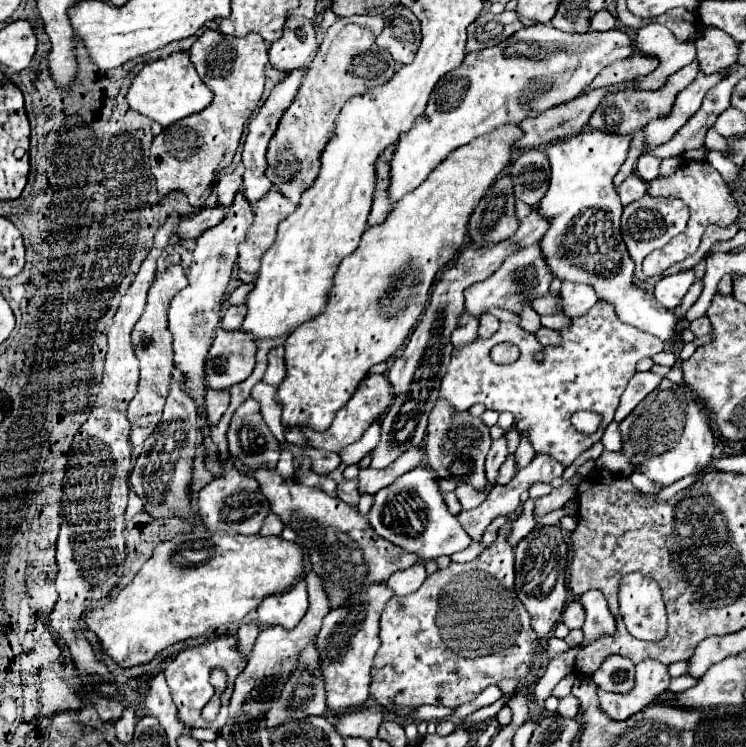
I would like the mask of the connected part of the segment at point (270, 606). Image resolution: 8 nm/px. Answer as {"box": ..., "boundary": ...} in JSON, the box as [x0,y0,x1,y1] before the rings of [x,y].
{"box":[257,581,307,629],"boundary":[[[299,581],[291,591],[263,599],[263,603],[257,607],[257,619],[263,627],[279,625],[283,629],[291,629],[301,621],[305,611],[307,591],[305,581]]]}

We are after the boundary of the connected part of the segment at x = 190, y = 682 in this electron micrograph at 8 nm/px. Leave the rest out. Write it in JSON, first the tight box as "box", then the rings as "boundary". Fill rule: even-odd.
{"box":[165,637,245,731],"boundary":[[[219,637],[219,639],[207,641],[207,643],[199,645],[199,647],[181,651],[167,665],[167,669],[165,669],[167,685],[171,689],[173,703],[177,705],[179,721],[185,727],[207,727],[207,729],[213,729],[213,731],[221,731],[221,727],[225,725],[225,721],[227,721],[227,703],[229,703],[229,697],[231,697],[233,683],[235,683],[239,671],[243,671],[243,667],[245,667],[245,659],[237,653],[237,647],[235,645],[237,645],[237,639],[235,637]],[[215,667],[221,667],[227,673],[227,689],[221,693],[221,711],[219,711],[219,715],[217,715],[217,719],[213,723],[201,723],[199,725],[199,713],[201,713],[203,705],[213,697],[213,685],[209,683],[209,677],[211,677],[211,671]]]}

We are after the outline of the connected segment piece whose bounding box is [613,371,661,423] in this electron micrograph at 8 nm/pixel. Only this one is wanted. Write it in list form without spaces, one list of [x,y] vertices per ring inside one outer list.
[[[651,371],[633,375],[631,381],[629,381],[629,385],[627,385],[627,389],[625,389],[625,393],[621,395],[621,403],[619,403],[613,419],[615,419],[617,423],[619,423],[621,419],[625,419],[625,417],[635,409],[635,405],[637,405],[639,401],[643,401],[645,395],[649,395],[659,383],[661,383],[661,377],[655,375],[655,373],[651,373]]]

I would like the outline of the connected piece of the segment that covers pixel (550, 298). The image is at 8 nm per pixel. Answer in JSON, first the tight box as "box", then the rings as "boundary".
{"box":[531,293,561,315],"boundary":[[[547,293],[547,295],[539,297],[539,299],[535,299],[535,301],[531,303],[531,307],[533,307],[539,315],[555,315],[555,313],[561,311],[561,297]]]}

